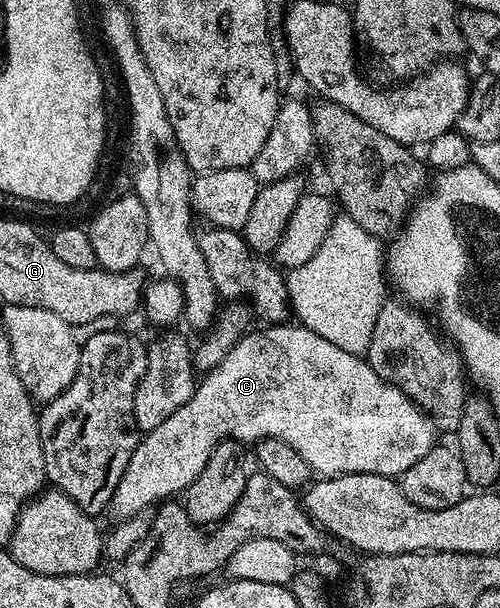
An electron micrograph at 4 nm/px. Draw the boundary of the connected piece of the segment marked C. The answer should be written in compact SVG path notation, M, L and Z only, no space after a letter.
M293 322L274 323L272 326L261 326L258 332L256 330L246 332L241 341L227 354L227 358L223 358L223 362L219 362L219 366L215 366L210 372L204 373L200 377L199 383L194 387L188 402L179 406L179 410L175 410L175 414L171 414L171 418L167 418L167 422L155 426L155 430L144 433L138 439L135 450L127 462L127 470L123 470L123 478L119 478L119 486L115 486L111 512L114 512L117 518L136 517L141 514L137 512L143 511L144 508L151 507L150 509L152 509L158 502L165 502L176 497L173 496L176 492L178 494L184 493L199 478L199 474L207 466L212 452L224 440L238 441L242 445L249 446L260 440L281 439L288 446L297 450L309 463L312 471L321 478L355 474L356 472L399 478L404 472L411 470L411 466L415 466L415 462L419 462L419 458L423 458L423 454L427 454L435 447L438 443L437 435L439 435L437 425L410 396L403 394L403 390L399 390L395 385L381 380L379 374L375 374L375 370L371 370L368 359L341 350L334 343L327 342L326 338L321 338L319 334L313 333L309 328L291 323Z

